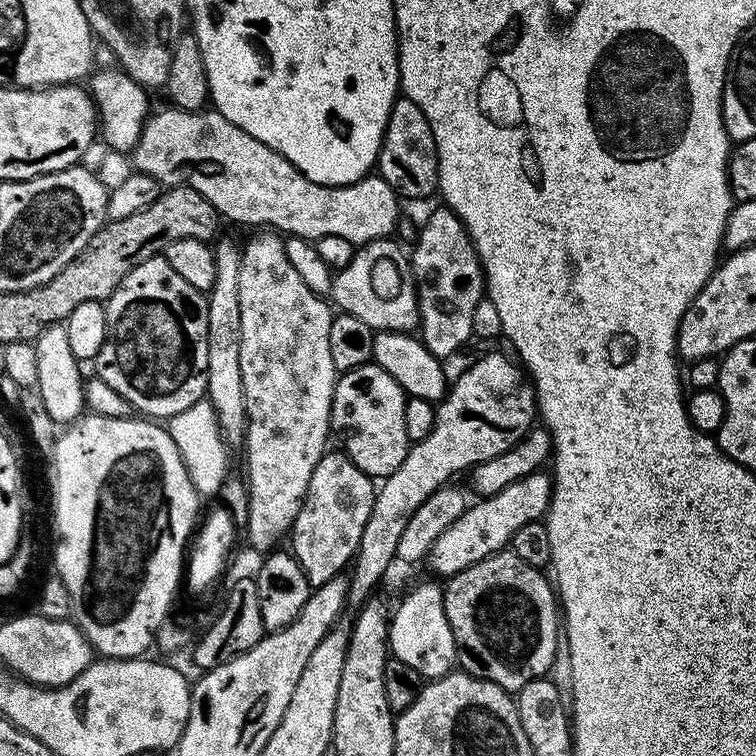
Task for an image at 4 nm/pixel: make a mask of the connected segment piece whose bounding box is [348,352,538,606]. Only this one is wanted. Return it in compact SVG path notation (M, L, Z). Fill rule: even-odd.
M492 352L474 361L457 380L455 377L444 399L435 405L436 417L430 434L409 447L402 466L398 466L394 474L383 477L376 489L366 530L362 530L360 549L350 568L349 605L359 606L373 599L375 592L372 591L396 560L398 538L402 538L406 522L410 522L414 510L418 510L430 494L445 487L451 476L467 473L490 458L498 458L498 454L506 454L532 431L538 420L536 390L525 369L509 356Z

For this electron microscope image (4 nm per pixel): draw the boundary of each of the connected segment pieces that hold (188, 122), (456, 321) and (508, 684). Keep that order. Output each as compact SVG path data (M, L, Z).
M168 106L165 112L151 115L142 130L140 141L130 153L130 159L136 163L135 171L154 178L161 186L198 190L198 194L213 204L225 221L260 224L256 226L267 226L285 237L301 236L315 242L326 238L326 234L334 234L359 246L369 244L371 240L389 239L400 220L401 201L395 190L378 174L369 174L353 184L343 184L341 188L319 184L303 176L282 153L266 146L266 142L258 142L258 138L246 134L246 130L234 126L234 122L215 110L187 112Z
M439 206L428 216L416 245L410 248L412 276L416 279L416 297L420 303L419 335L435 356L452 356L472 336L480 299L486 296L484 265L472 245L464 223L451 208Z
M505 550L462 570L443 585L446 618L456 639L458 664L463 671L486 682L494 682L513 694L519 694L526 682L543 680L549 675L561 621L553 581L544 575L541 569L522 562L522 558Z

